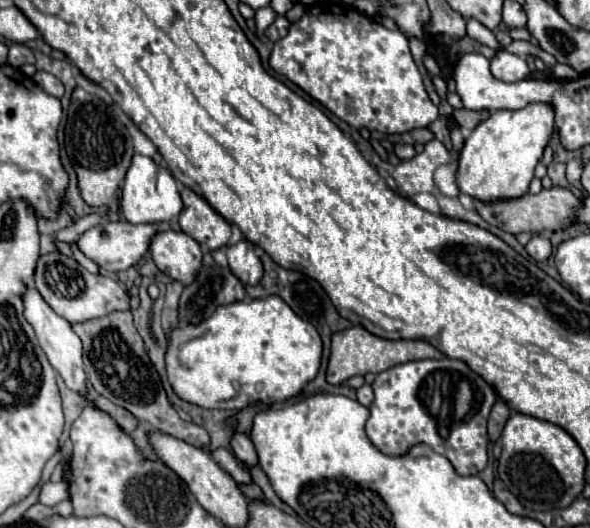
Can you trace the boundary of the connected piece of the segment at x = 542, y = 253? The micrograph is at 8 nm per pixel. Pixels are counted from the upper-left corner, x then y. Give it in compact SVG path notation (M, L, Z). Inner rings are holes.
M533 235L531 241L525 245L525 251L535 259L535 261L547 261L551 255L551 243L543 235Z

